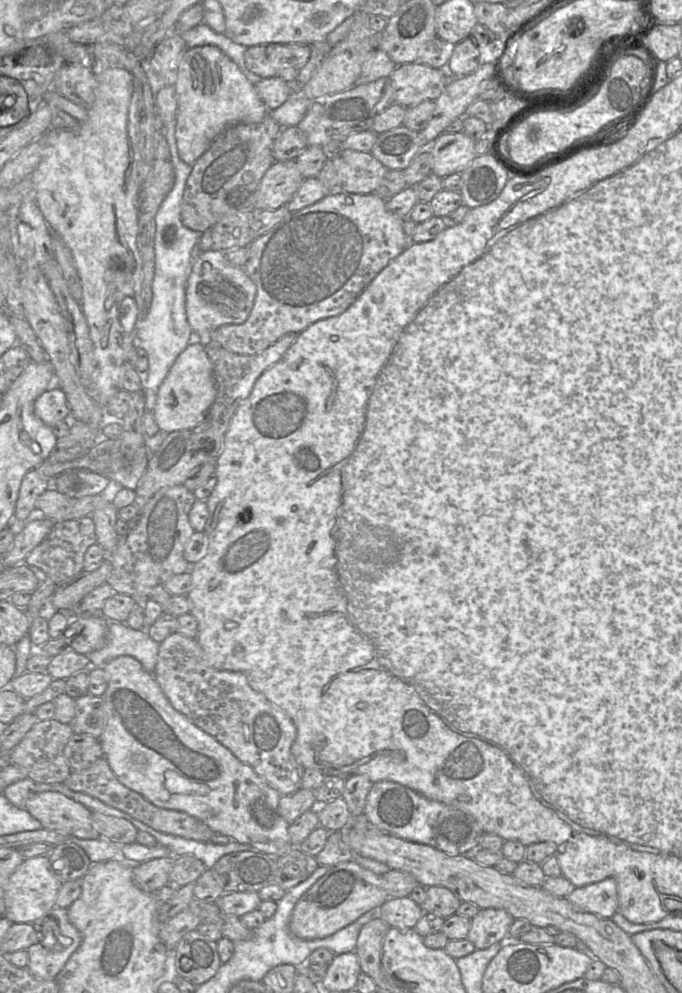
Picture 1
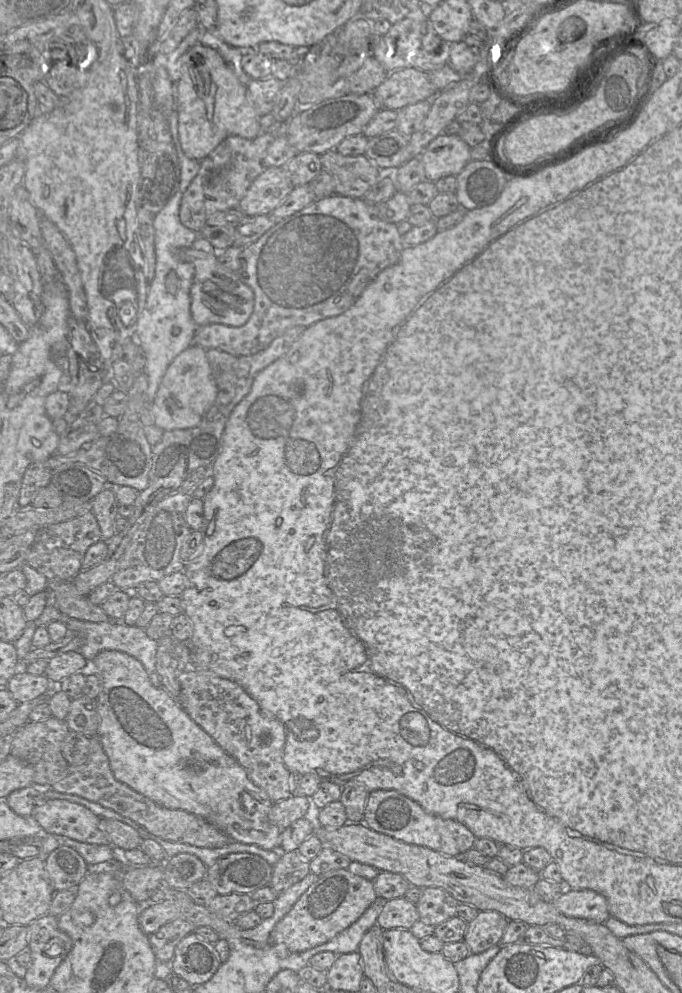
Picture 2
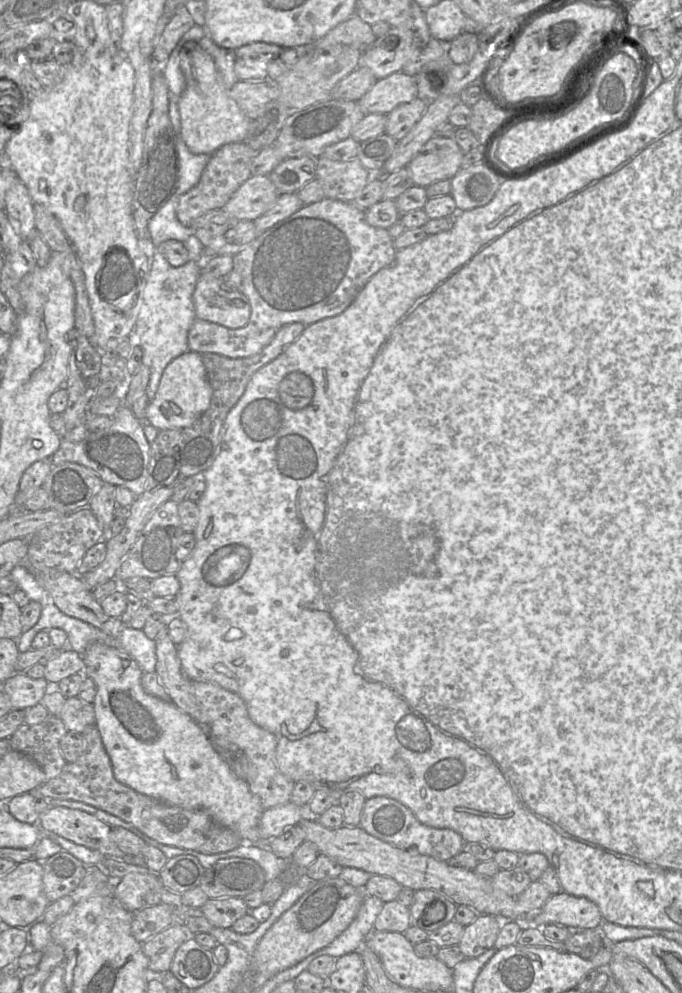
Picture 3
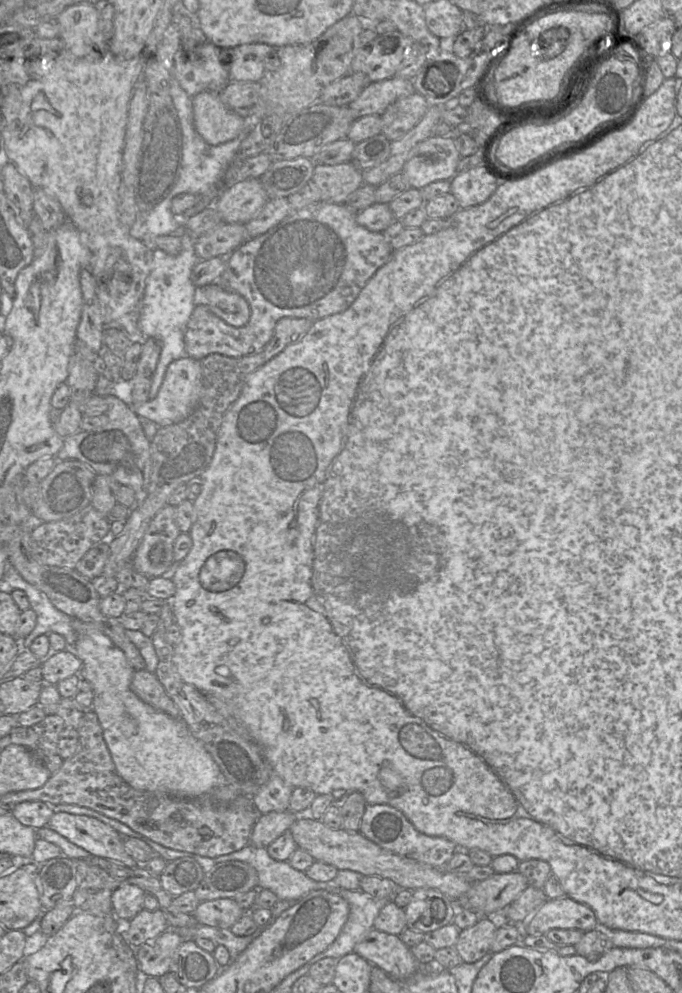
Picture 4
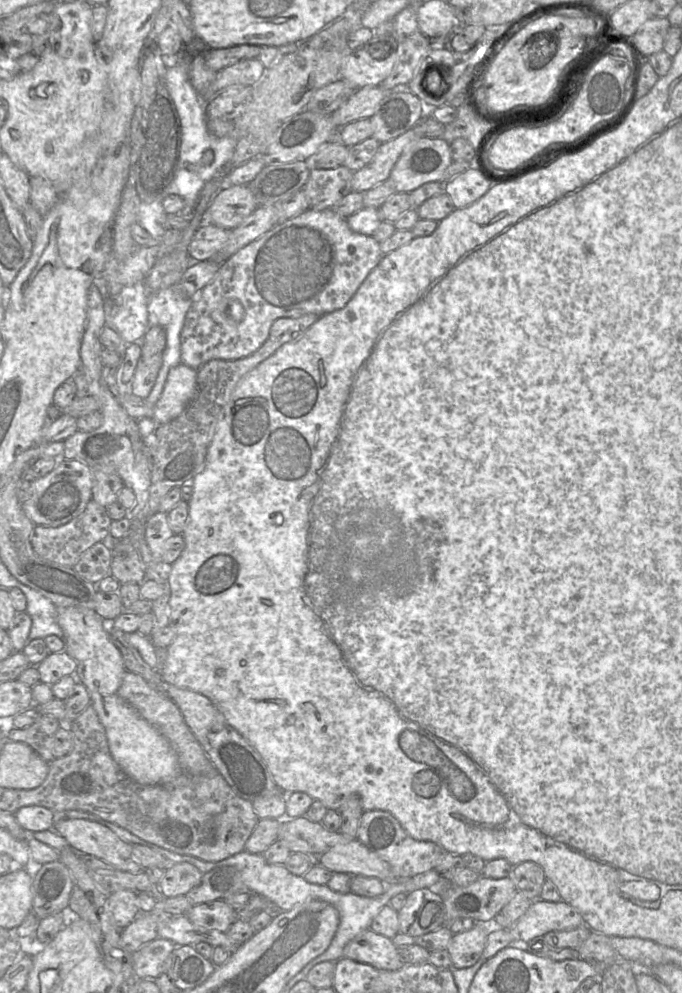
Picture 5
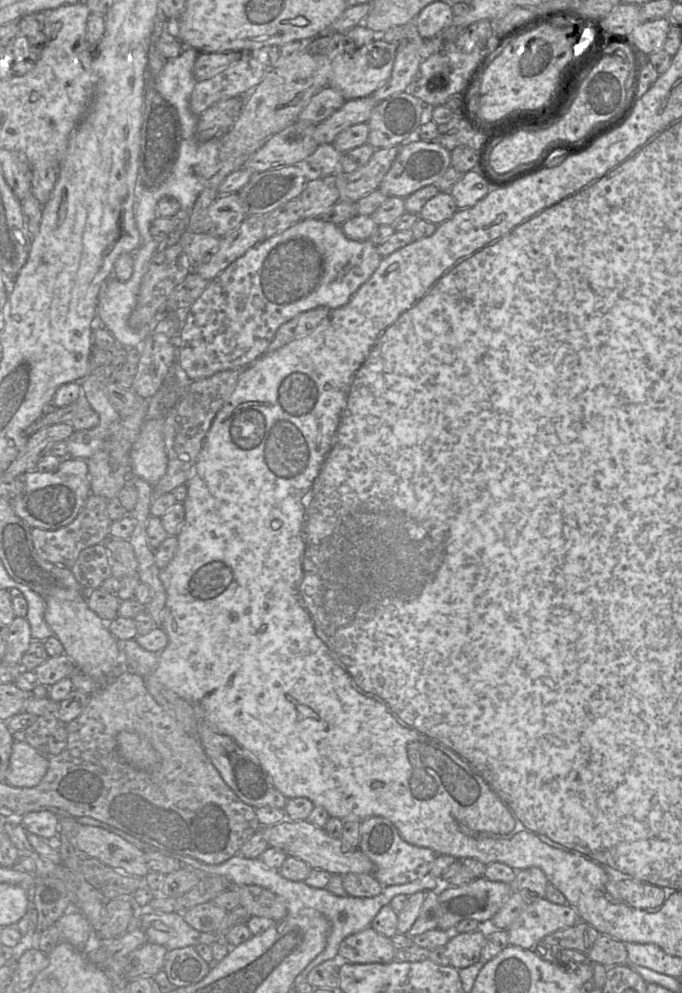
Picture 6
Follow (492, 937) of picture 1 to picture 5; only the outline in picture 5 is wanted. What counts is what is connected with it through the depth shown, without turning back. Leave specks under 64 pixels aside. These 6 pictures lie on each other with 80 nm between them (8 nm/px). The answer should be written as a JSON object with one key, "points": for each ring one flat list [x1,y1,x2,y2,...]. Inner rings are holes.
{"points":[[494,919,486,922,475,922,472,929,453,934,447,950,454,968,473,966,484,951,489,932,498,927]]}

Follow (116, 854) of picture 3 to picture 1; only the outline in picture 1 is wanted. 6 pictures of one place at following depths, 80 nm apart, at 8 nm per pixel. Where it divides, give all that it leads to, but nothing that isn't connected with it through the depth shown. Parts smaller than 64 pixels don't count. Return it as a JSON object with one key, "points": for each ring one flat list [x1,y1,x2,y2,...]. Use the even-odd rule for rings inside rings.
{"points":[[56,791,32,794,25,809,36,818,42,828,80,839,97,839,92,812,83,804]]}

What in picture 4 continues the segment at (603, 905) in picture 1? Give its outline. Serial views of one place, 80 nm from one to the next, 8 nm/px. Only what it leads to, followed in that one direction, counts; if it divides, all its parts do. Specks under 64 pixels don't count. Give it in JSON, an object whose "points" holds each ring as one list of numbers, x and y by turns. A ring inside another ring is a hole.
{"points":[[564,895,547,899,540,908,523,924,523,934,545,935,551,929,576,929,588,931,598,928,593,910,580,902]]}

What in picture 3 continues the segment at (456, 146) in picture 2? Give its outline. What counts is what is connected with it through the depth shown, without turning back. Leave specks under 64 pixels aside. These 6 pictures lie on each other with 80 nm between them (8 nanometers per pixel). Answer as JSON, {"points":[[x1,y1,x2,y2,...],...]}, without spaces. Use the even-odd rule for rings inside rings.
{"points":[[433,136,406,167,409,169,414,185,427,187,437,181,451,180,460,170,463,156,464,153,454,138]]}

